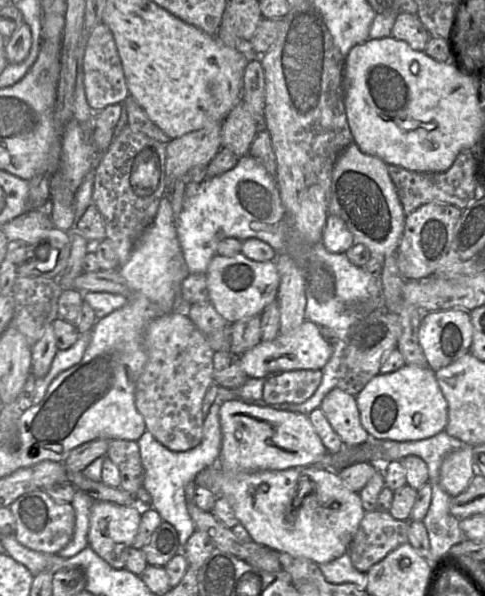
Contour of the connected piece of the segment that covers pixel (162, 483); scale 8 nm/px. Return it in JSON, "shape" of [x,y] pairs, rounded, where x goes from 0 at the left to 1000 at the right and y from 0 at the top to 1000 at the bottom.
{"shape":[[[449,649],[447,666],[429,696],[421,701],[416,740],[394,755],[379,758],[346,755],[303,721],[280,740],[297,785],[295,819],[309,831],[309,849],[328,861],[336,874],[346,876],[361,886],[367,896],[373,926],[377,926],[388,903],[404,889],[400,876],[386,856],[379,820],[384,812],[398,807],[412,790],[447,775],[458,740],[452,688],[456,678],[472,671],[495,671],[489,658],[470,651]]]}

